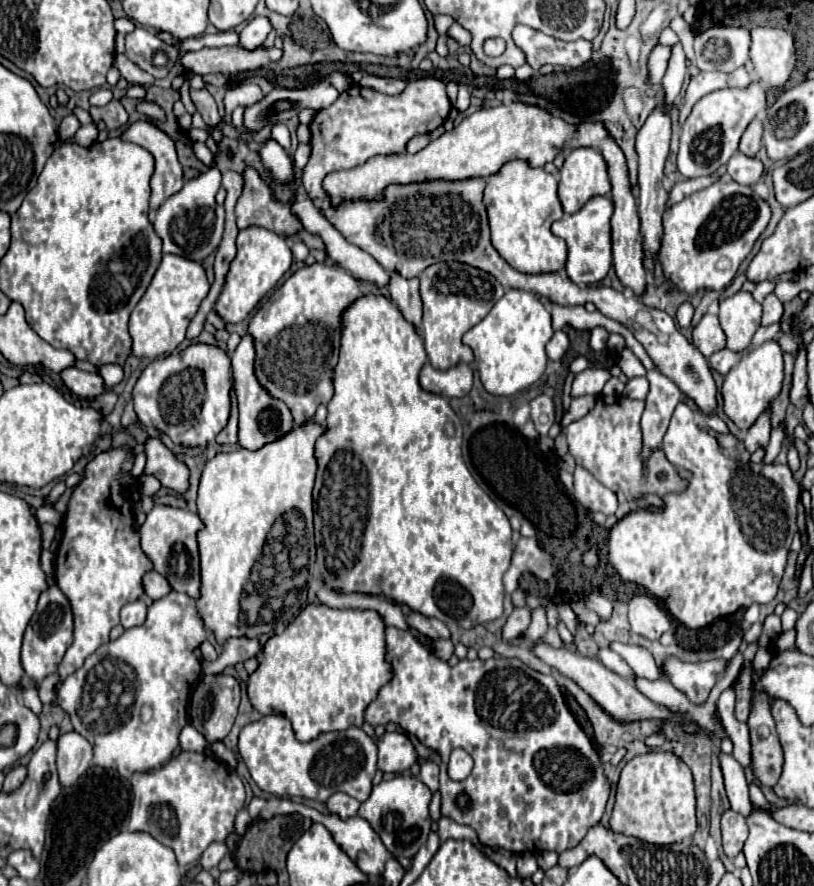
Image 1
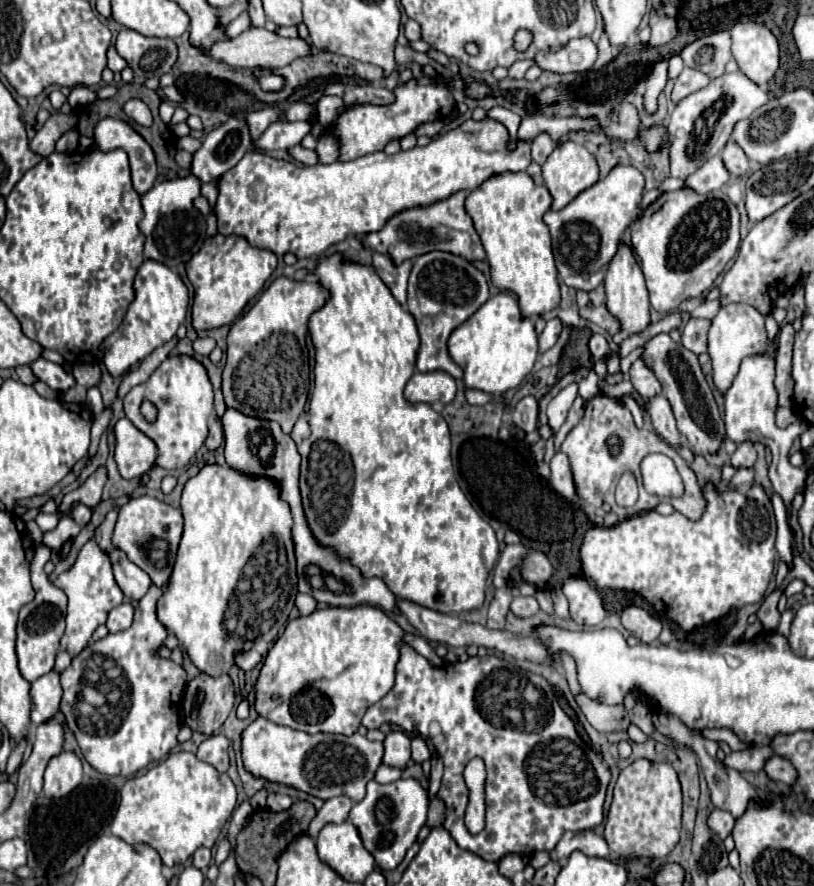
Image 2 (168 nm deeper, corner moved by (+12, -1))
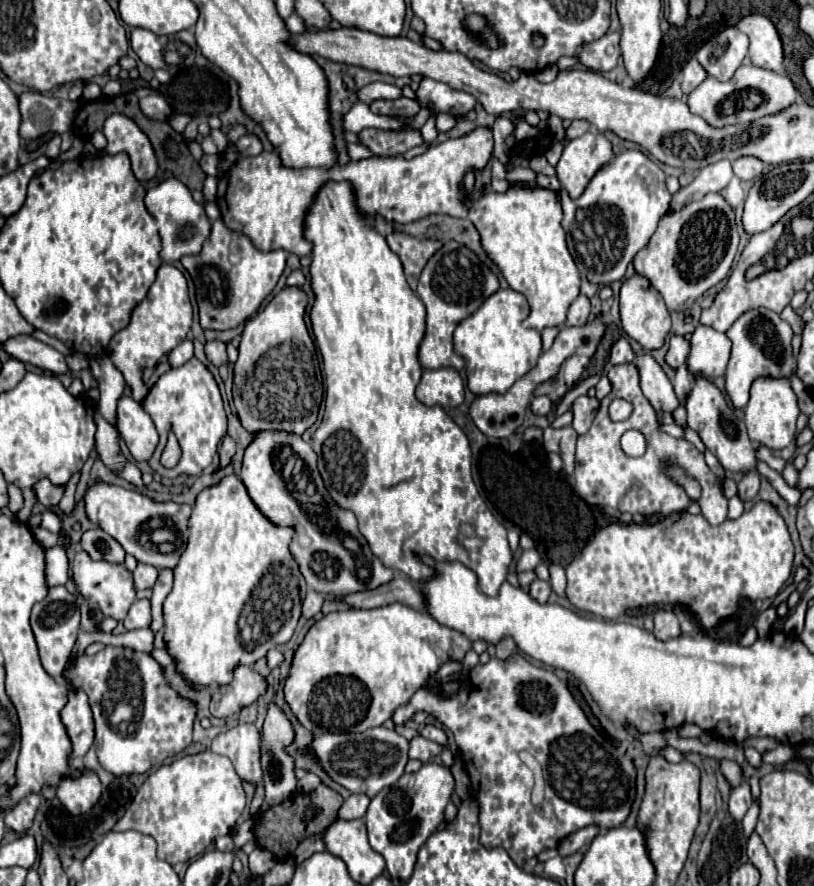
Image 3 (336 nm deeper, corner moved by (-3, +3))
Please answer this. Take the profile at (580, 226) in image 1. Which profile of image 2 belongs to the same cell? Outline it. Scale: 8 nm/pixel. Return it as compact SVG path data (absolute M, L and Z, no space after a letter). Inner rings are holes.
M615 166L607 178L599 180L597 184L593 184L591 188L583 190L573 202L569 202L563 210L549 210L543 216L543 222L549 226L551 238L553 238L553 254L555 254L555 264L559 270L559 278L575 288L575 290L593 290L597 288L603 278L605 278L605 268L609 264L609 260L615 256L617 252L617 244L625 232L627 226L631 226L637 216L641 216L639 210L639 202L641 202L641 192L643 192L643 176L639 174L639 170L631 168L631 166Z

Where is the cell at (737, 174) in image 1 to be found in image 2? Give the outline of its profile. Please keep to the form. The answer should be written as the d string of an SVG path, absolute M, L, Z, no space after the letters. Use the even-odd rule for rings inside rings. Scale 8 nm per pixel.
M715 156L687 178L687 186L699 194L707 194L711 190L723 188L729 182L729 178L731 176L729 176L729 170L725 168L723 160L719 156Z

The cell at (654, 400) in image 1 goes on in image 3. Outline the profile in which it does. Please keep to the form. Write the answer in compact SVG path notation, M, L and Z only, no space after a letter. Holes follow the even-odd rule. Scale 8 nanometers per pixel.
M670 336L670 348L668 348L668 354L666 354L666 362L672 366L672 368L680 368L686 358L688 358L688 350L690 350L690 344L684 336Z

